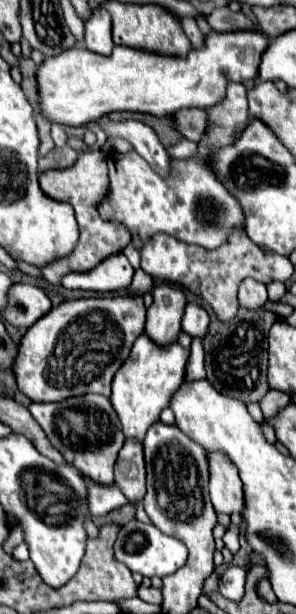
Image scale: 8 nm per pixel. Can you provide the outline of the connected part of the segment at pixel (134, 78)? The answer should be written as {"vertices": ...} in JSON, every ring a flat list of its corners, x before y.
{"vertices":[[234,32,234,34,210,34,206,36,206,46,202,50,190,50,186,58,168,58,142,50,132,50,126,46,116,46,112,56,100,56,90,52,84,46,74,46,64,50,58,56,48,56,36,70,38,82,38,110,40,116,52,124,60,126,84,126,88,122,96,122,110,112,144,112,152,116,174,114,180,108,210,108,224,100,226,84,242,82,246,78,256,78,260,56,268,46,268,38,262,32]]}

